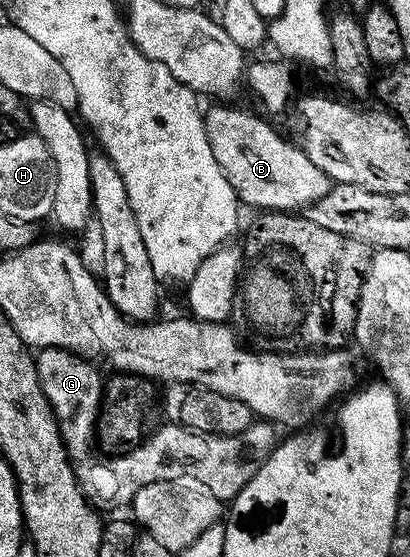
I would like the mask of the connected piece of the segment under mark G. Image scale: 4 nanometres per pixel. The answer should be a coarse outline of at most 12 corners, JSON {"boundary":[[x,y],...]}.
{"boundary":[[39,349],[78,486],[99,511],[153,482],[207,486],[229,503],[280,434],[162,426],[127,454],[96,445],[104,374],[89,358]]}

